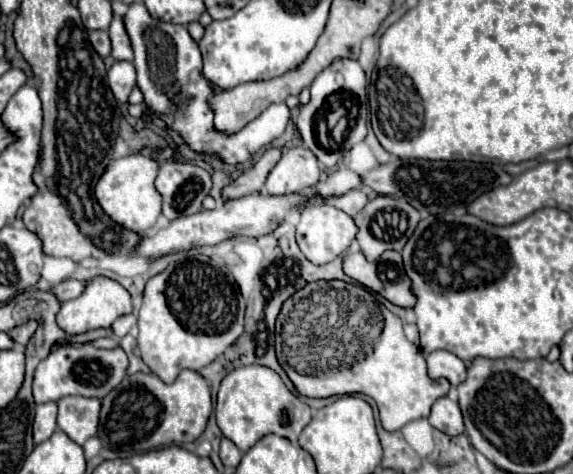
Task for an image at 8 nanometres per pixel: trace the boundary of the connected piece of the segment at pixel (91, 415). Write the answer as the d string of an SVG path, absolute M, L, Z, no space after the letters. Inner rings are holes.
M64 396L58 400L58 428L68 434L70 440L76 444L84 444L90 436L96 436L98 428L98 414L100 414L100 400L84 398L84 396Z

